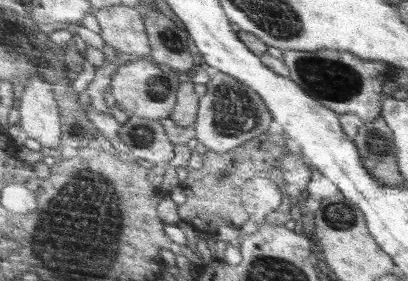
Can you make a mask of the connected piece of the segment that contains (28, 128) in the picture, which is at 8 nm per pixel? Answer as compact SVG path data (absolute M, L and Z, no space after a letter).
M42 74L31 77L18 105L23 131L50 149L62 148L64 119L58 105L54 83Z

